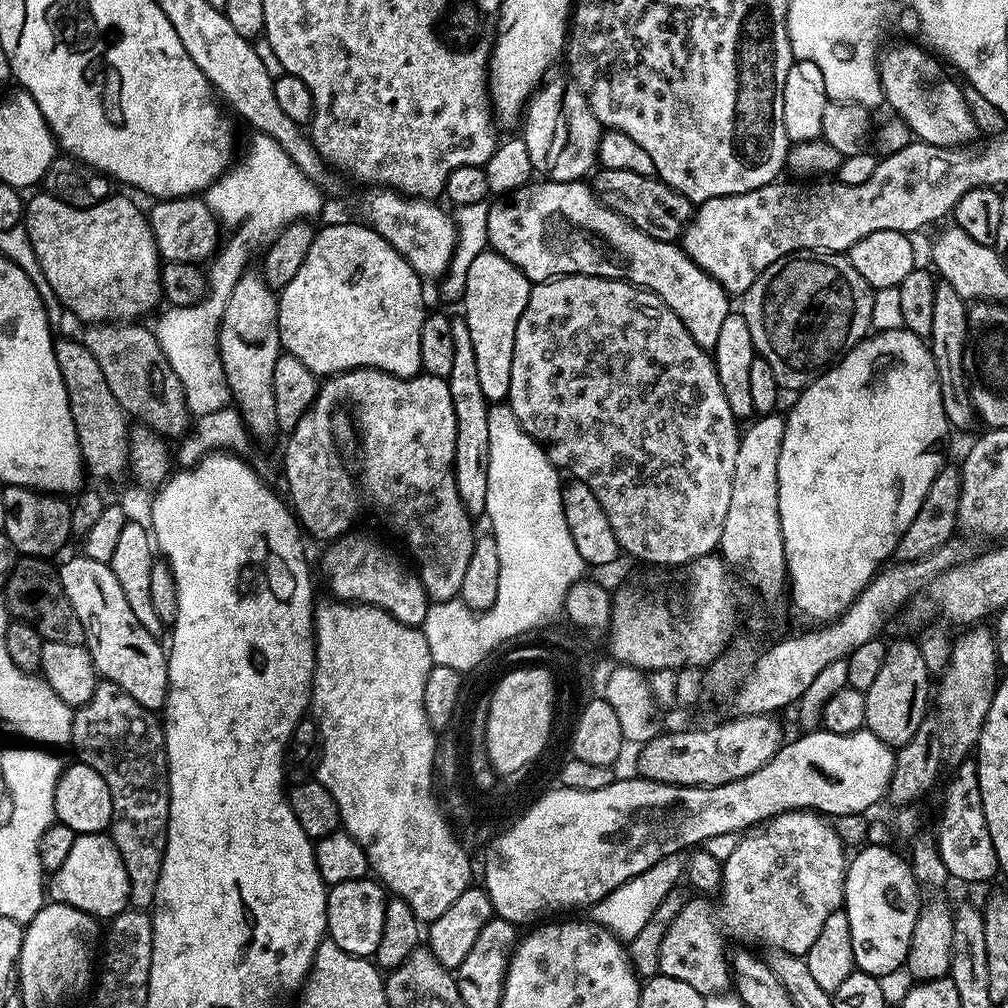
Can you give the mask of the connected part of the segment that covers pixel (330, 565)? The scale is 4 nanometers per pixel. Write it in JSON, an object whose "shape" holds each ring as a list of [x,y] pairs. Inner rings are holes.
{"shape":[[[345,534],[329,543],[324,552],[324,580],[333,597],[350,604],[369,604],[389,612],[395,620],[423,625],[430,603],[419,575],[400,561],[392,548],[368,536]]]}

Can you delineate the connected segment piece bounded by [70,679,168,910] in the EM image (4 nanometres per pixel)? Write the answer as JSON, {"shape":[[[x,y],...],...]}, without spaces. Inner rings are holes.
{"shape":[[[101,679],[97,683],[94,694],[90,694],[90,702],[72,713],[71,747],[76,747],[79,763],[89,764],[102,778],[106,778],[106,786],[110,786],[112,799],[112,827],[110,835],[114,846],[118,846],[118,854],[122,854],[122,862],[126,866],[126,874],[130,882],[128,895],[131,907],[136,910],[148,910],[158,890],[158,878],[162,870],[162,858],[166,850],[166,834],[168,833],[168,756],[164,753],[164,729],[162,720],[155,711],[130,698],[122,686]]]}

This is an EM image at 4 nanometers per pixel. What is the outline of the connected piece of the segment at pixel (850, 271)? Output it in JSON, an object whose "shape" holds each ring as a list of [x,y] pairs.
{"shape":[[[817,250],[784,256],[778,262],[766,266],[766,270],[754,278],[750,290],[742,294],[742,315],[746,318],[746,326],[750,326],[750,338],[756,347],[756,355],[770,362],[770,370],[774,370],[774,378],[780,383],[781,389],[807,388],[829,365],[839,361],[848,349],[869,335],[872,328],[870,310],[873,291],[866,278],[854,270],[847,255],[838,252]]]}

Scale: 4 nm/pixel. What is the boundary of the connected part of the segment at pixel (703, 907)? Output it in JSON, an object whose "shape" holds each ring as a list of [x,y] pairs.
{"shape":[[[689,899],[685,902],[678,918],[670,922],[666,936],[662,938],[660,972],[670,978],[678,978],[678,982],[686,982],[686,986],[694,986],[694,990],[705,994],[723,992],[730,984],[730,956],[727,951],[724,953],[724,936],[720,933],[720,916],[716,913],[714,905],[704,901],[707,899],[696,899],[700,900]]]}

